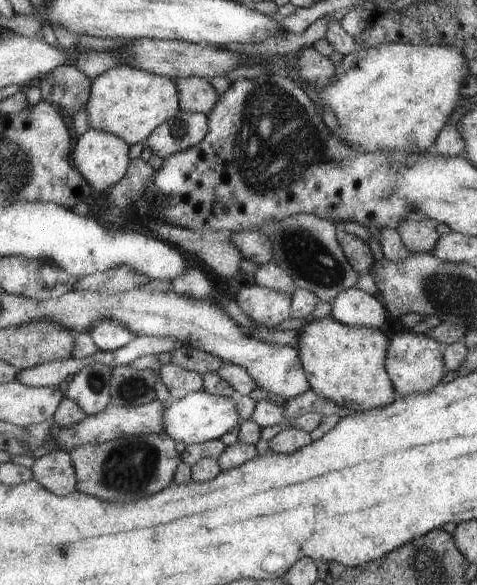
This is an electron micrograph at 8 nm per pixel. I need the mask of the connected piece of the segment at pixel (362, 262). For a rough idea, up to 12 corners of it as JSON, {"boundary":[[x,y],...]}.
{"boundary":[[341,228],[336,236],[359,275],[373,270],[376,258],[368,240]]}

